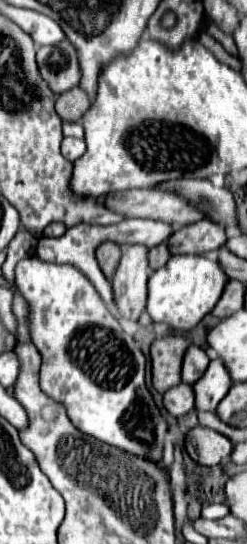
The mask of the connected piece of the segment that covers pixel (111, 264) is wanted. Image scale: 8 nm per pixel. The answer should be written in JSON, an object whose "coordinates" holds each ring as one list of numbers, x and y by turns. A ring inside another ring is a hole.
{"coordinates":[[103,243,97,249,97,261,101,271,105,273,105,277,111,281,113,277,113,269,117,269,117,261,121,259,121,245,117,243]]}

